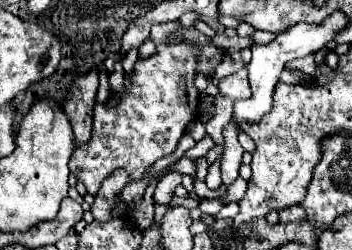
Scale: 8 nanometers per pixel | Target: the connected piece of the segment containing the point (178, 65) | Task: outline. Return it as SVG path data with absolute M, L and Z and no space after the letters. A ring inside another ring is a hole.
M180 20L154 24L150 38L156 44L156 52L134 64L134 74L126 78L126 94L118 96L120 102L116 108L108 108L106 104L94 106L92 138L88 144L76 148L70 158L70 170L80 182L84 182L92 196L98 192L100 182L116 168L124 168L130 174L130 180L140 180L154 160L176 150L190 122L198 118L200 92L194 84L196 72L208 74L216 70L224 58L224 50L220 46L214 46L212 40L200 34L194 26L182 26ZM178 30L182 32L182 42L168 44L168 34ZM196 46L200 56L194 54Z

